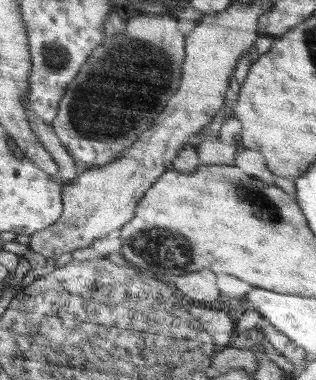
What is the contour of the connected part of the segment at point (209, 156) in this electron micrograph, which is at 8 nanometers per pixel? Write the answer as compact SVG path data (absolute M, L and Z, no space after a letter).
M207 124L195 143L201 163L205 166L234 165L240 145L226 144L221 138L212 138L211 133L211 127Z

